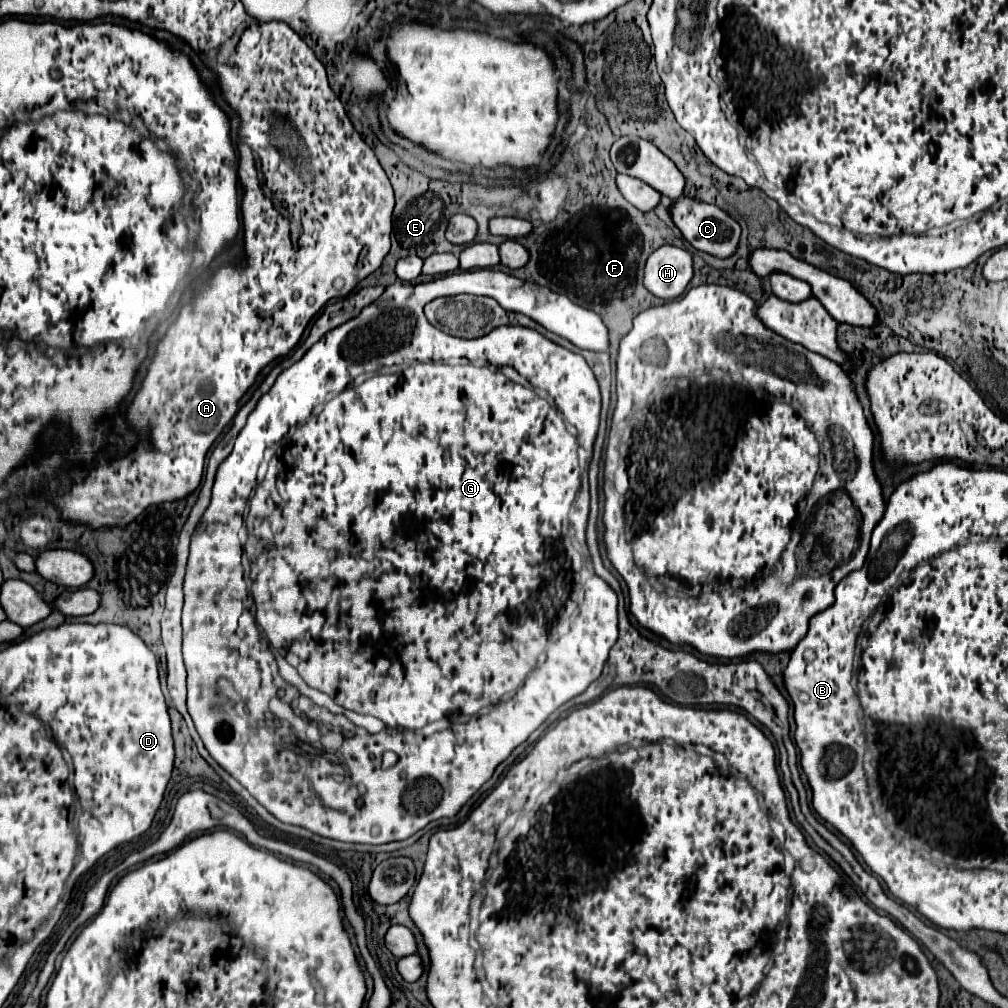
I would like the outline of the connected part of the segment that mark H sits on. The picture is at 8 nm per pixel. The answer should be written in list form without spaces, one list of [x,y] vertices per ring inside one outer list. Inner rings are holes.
[[[660,246],[644,268],[644,286],[662,300],[678,298],[692,278],[692,256],[678,246]]]

